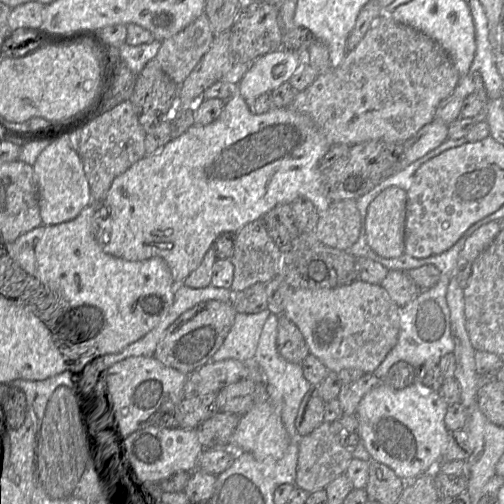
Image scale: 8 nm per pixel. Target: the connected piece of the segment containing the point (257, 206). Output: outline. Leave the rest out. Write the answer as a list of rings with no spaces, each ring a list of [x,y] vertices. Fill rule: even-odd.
[[[237,84],[232,86],[232,96],[225,101],[225,106],[215,121],[205,126],[192,125],[181,136],[171,139],[157,152],[146,155],[113,180],[102,202],[102,211],[98,211],[97,208],[96,240],[105,253],[124,260],[143,261],[153,257],[162,258],[168,265],[175,284],[183,284],[183,281],[190,273],[200,265],[206,252],[213,248],[213,243],[219,235],[226,232],[237,233],[249,222],[261,219],[276,205],[291,204],[299,197],[306,197],[314,204],[319,216],[325,212],[332,202],[323,190],[322,172],[319,170],[318,165],[330,147],[331,145],[313,121],[290,106],[271,108],[264,114],[253,114],[249,110],[245,99],[239,93]]]

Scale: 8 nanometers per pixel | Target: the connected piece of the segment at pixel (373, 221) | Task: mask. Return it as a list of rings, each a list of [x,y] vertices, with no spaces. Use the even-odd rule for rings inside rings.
[[[392,186],[382,191],[368,206],[367,243],[381,257],[397,258],[405,253],[406,203],[407,192]]]

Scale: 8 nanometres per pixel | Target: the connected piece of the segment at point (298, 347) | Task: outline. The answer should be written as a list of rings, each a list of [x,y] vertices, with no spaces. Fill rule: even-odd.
[[[284,314],[278,315],[277,350],[288,362],[301,364],[310,354],[299,328]]]

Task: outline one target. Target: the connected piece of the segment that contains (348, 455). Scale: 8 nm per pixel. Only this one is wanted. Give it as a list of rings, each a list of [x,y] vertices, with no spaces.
[[[323,422],[310,434],[301,437],[296,472],[296,489],[314,493],[324,490],[331,482],[344,474],[353,459],[352,450],[344,447],[331,430],[331,423]]]

